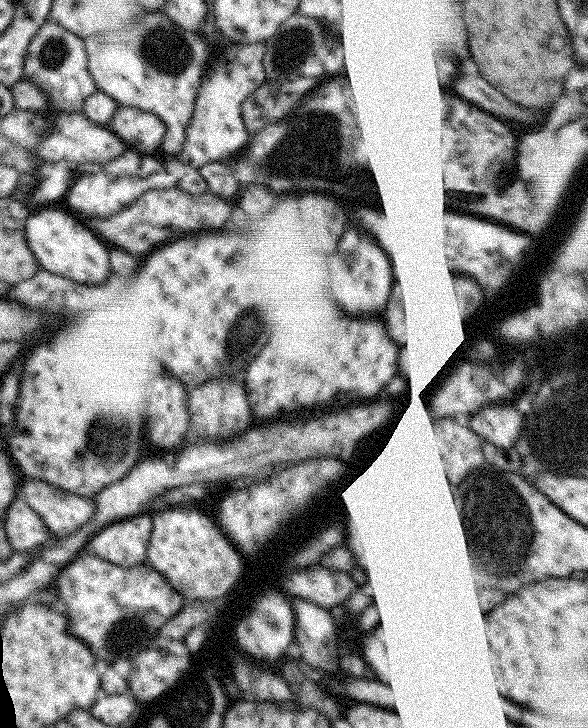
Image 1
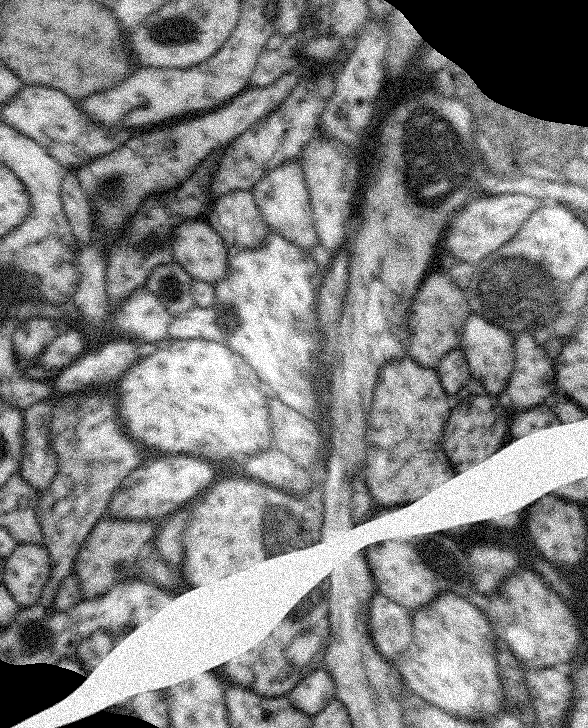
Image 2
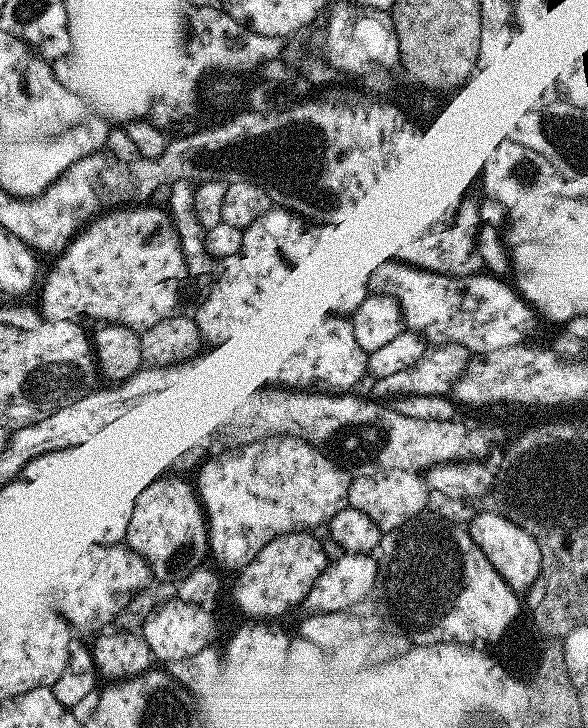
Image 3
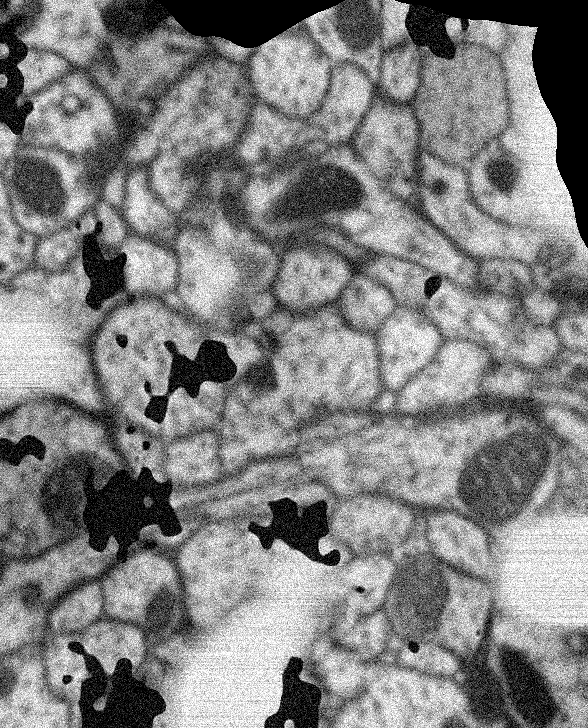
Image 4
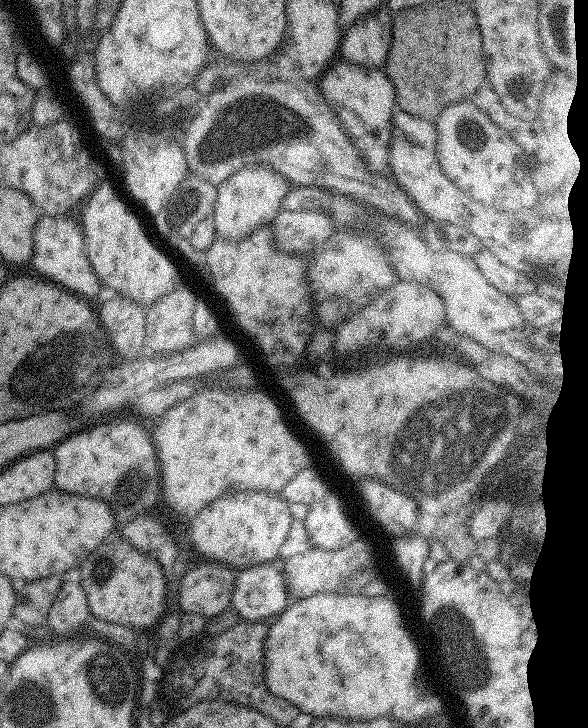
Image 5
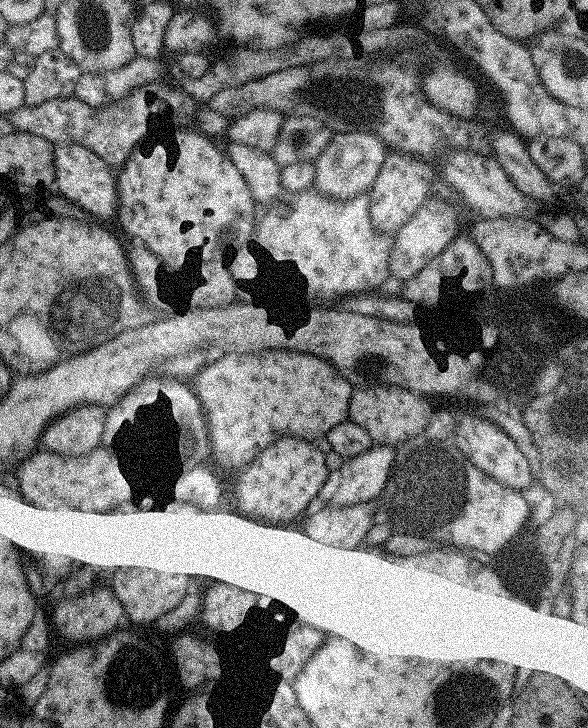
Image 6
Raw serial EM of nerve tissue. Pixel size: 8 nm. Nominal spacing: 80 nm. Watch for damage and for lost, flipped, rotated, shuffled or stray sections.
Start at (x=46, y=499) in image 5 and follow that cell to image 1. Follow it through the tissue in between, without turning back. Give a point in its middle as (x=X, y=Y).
(x=114, y=609)

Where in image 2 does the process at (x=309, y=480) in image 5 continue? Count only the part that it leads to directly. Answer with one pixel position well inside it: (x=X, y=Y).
(x=454, y=373)

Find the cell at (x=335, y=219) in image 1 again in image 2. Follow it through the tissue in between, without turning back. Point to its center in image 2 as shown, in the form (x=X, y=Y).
(x=171, y=283)

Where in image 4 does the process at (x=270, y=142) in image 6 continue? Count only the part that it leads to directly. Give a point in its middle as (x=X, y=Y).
(x=208, y=270)

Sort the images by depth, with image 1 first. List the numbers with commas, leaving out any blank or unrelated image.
1, 3, 6, 2, 4, 5

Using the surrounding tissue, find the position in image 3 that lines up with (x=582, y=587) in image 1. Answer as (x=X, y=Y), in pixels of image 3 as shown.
(x=482, y=658)

